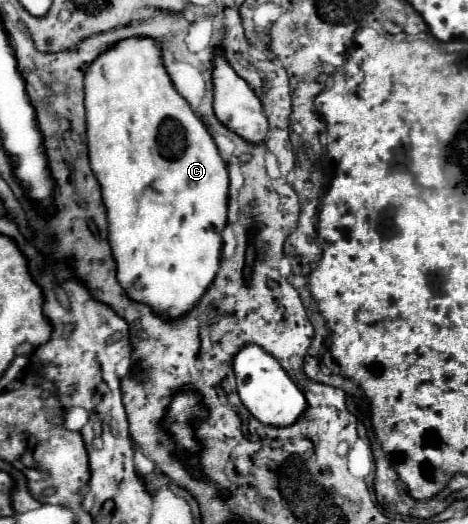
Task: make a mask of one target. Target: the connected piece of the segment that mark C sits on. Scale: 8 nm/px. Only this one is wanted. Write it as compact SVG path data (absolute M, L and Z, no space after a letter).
M128 37L114 43L110 49L100 53L88 67L84 77L86 89L86 139L88 139L88 155L90 167L102 187L102 199L108 209L108 239L112 243L112 253L118 265L118 279L120 285L128 291L128 297L140 303L148 303L160 317L176 319L190 311L194 303L198 303L200 295L204 295L206 287L216 277L220 257L222 257L222 229L226 225L226 211L228 211L228 167L222 159L212 135L208 133L202 119L192 111L190 103L176 91L166 67L164 55L158 41L150 37Z

